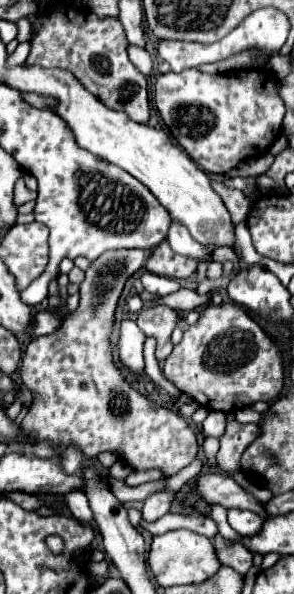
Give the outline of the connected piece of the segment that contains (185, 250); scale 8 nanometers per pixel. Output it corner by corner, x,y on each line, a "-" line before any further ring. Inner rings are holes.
171,219
167,239
169,239
169,245
173,247
173,251
177,251
181,255
187,255
187,257
191,257
195,261
209,261
209,257
211,257
211,253
201,243
197,243
191,237
191,233
175,219

